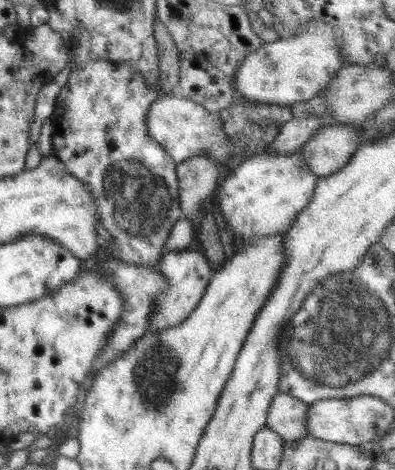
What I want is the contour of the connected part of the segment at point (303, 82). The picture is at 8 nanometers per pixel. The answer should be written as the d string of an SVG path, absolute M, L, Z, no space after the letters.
M310 20L304 24L294 37L289 39L278 39L274 42L263 43L256 51L249 53L240 67L235 71L233 77L233 88L236 94L239 93L246 101L259 101L270 104L294 104L296 101L312 99L320 93L330 83L336 72L348 66L349 63L341 57L339 43L337 43L336 28Z

